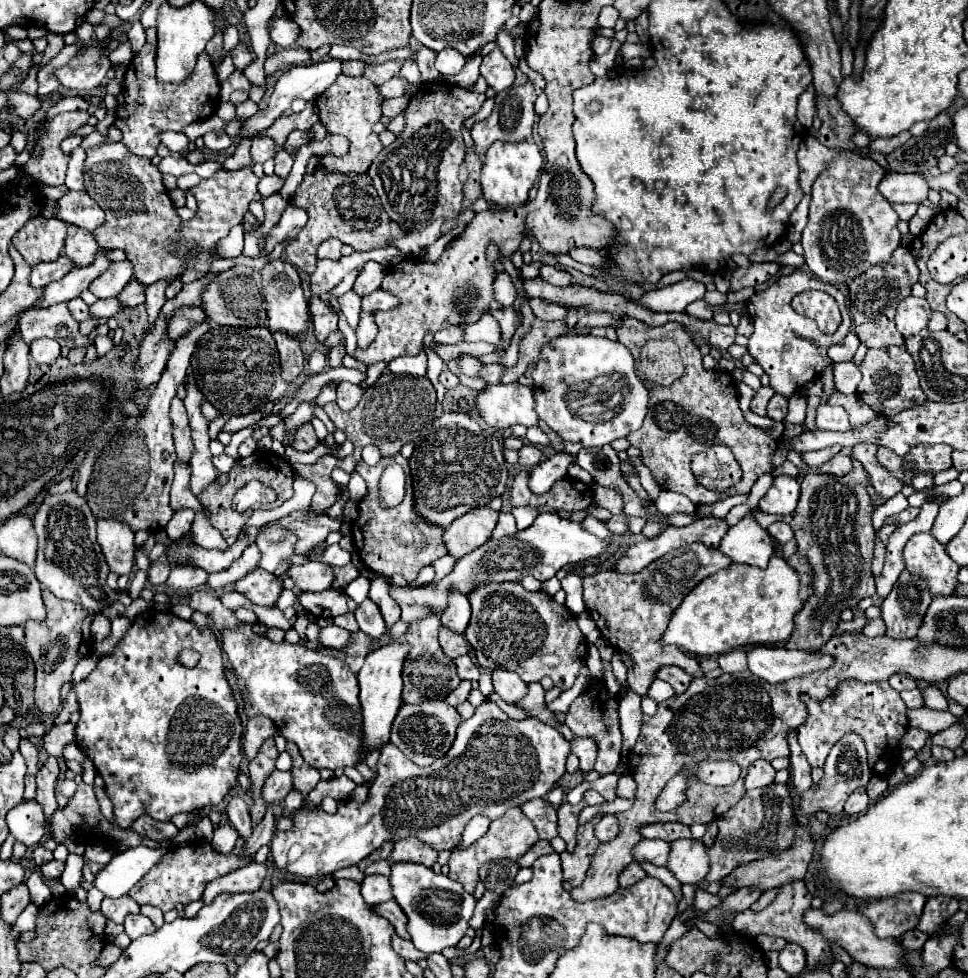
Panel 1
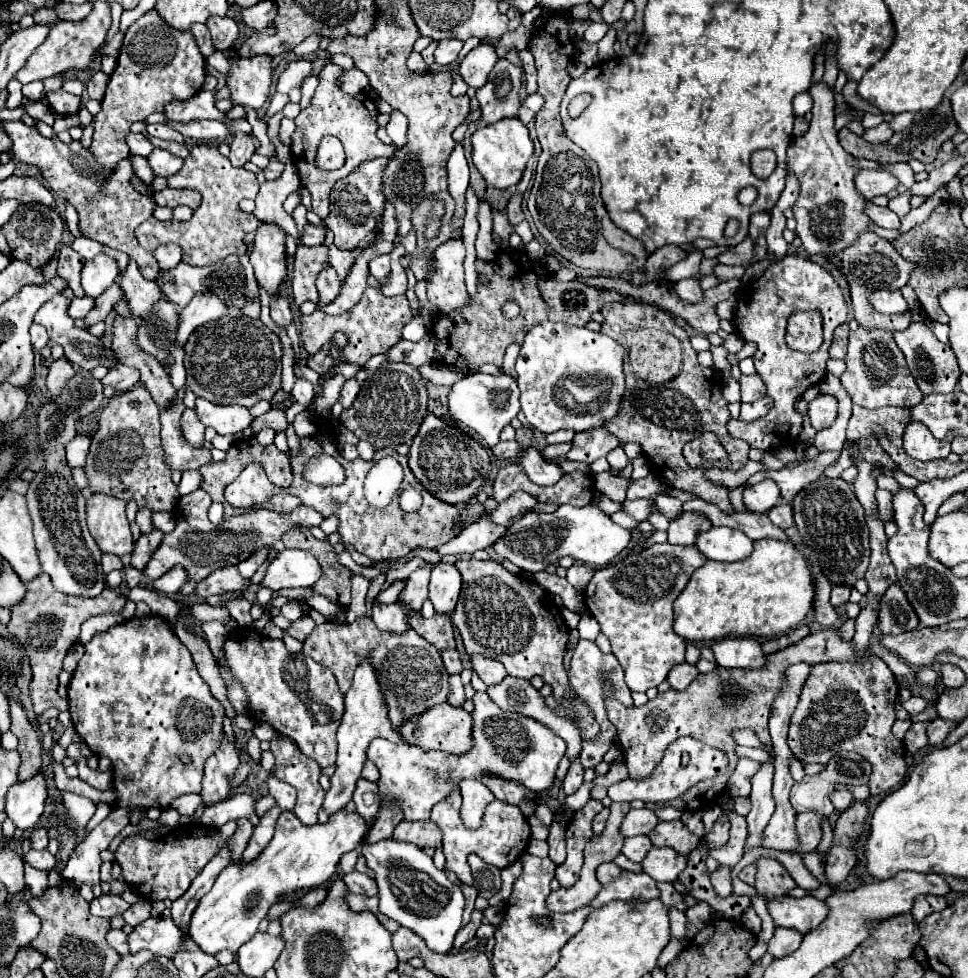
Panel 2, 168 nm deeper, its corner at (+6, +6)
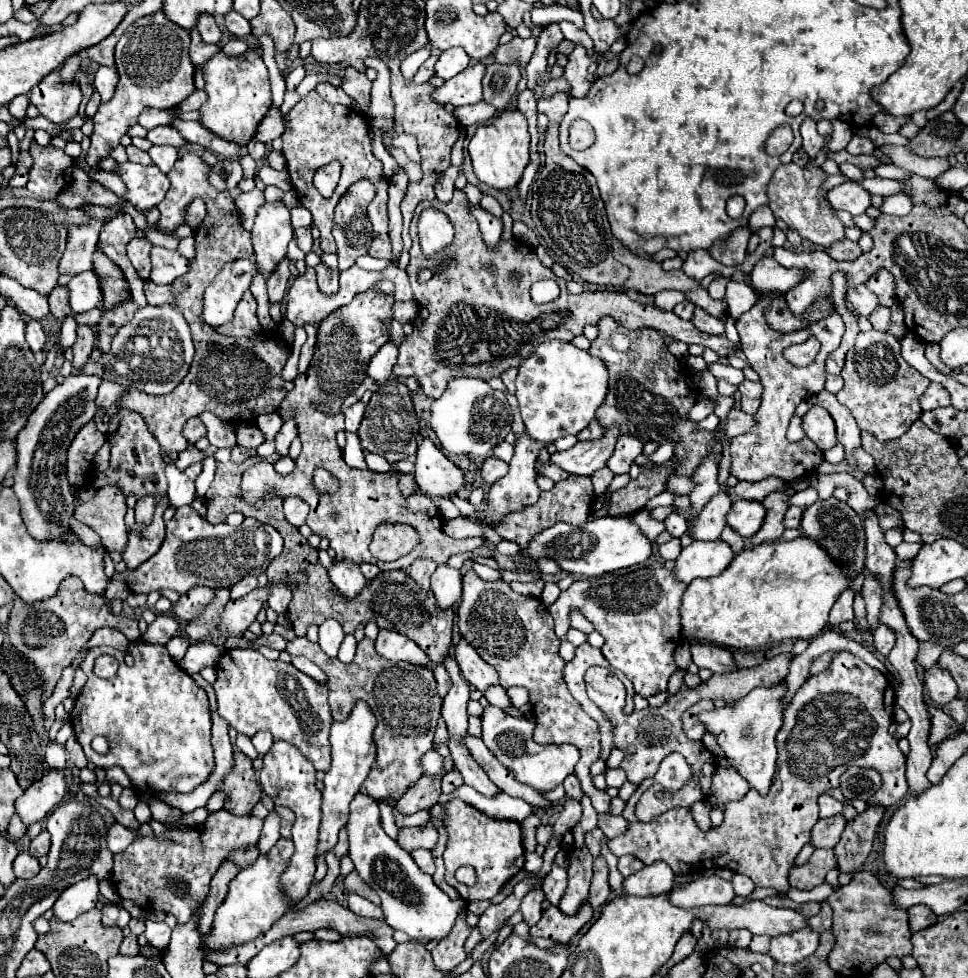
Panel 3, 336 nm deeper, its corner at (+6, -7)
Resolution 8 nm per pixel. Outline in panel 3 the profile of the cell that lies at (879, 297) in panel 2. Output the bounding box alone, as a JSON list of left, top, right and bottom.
[845,285,879,317]

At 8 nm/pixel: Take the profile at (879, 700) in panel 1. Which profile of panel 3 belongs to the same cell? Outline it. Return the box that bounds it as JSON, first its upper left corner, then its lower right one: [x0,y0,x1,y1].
[609,653,907,893]

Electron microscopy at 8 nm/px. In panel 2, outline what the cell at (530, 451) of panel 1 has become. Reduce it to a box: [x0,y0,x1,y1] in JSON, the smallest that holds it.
[491,440,523,460]

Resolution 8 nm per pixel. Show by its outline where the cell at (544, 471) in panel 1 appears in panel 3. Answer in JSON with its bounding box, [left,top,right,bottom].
[551,427,621,475]

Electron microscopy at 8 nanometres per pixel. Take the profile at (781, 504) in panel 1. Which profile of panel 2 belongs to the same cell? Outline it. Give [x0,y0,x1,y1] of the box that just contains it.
[743,480,779,512]

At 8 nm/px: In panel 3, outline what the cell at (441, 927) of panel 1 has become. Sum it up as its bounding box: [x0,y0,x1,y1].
[347,793,463,941]

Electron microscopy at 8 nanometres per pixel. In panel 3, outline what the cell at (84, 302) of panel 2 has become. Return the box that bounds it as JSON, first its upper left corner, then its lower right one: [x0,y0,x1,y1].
[55,319,77,351]

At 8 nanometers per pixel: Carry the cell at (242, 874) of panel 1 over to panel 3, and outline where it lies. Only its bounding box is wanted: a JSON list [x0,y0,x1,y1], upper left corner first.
[257,811,279,853]

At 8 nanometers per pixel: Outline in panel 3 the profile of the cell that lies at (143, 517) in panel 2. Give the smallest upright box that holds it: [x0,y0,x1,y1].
[135,497,155,523]

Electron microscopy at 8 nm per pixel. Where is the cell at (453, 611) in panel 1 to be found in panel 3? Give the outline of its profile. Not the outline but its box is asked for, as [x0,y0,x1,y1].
[431,563,461,607]

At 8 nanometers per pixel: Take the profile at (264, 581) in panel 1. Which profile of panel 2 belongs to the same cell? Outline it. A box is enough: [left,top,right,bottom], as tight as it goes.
[195,566,251,598]

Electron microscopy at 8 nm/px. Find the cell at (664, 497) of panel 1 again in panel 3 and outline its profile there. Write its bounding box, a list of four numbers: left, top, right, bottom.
[665,513,687,537]

